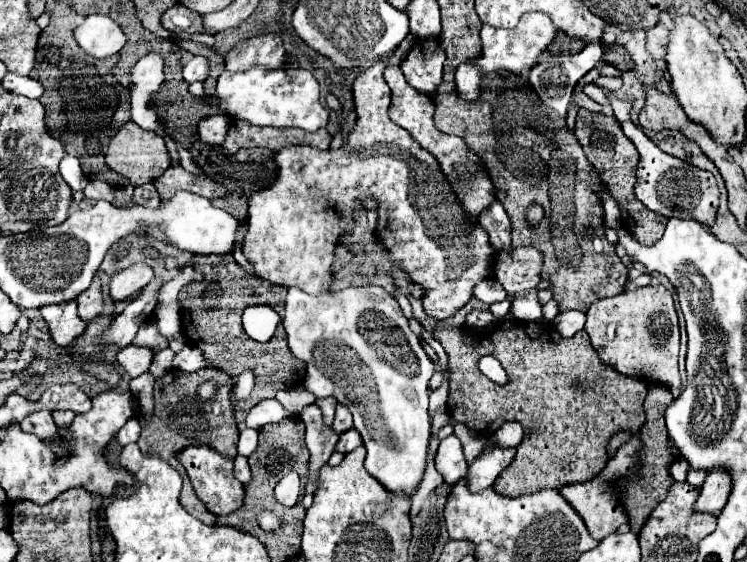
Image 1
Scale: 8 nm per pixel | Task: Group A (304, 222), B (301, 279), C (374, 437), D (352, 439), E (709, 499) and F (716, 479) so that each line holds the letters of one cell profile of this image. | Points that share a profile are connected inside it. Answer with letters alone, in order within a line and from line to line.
A B
C
D
E F

